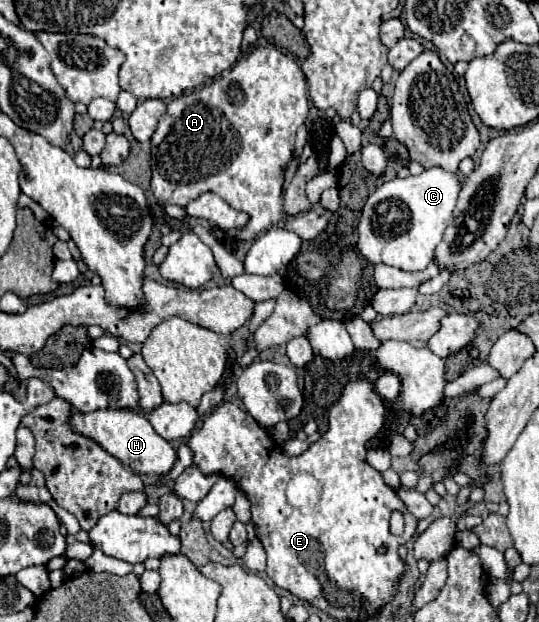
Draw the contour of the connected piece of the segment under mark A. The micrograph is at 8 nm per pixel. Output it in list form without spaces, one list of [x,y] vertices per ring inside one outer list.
[[[257,46],[253,52],[243,54],[227,74],[223,72],[209,86],[195,88],[191,94],[167,104],[167,114],[151,138],[153,194],[163,204],[187,206],[201,192],[215,192],[231,208],[249,214],[249,222],[235,236],[237,240],[253,240],[261,236],[285,218],[285,168],[293,156],[297,128],[307,120],[307,112],[307,86],[297,62],[275,48]]]

